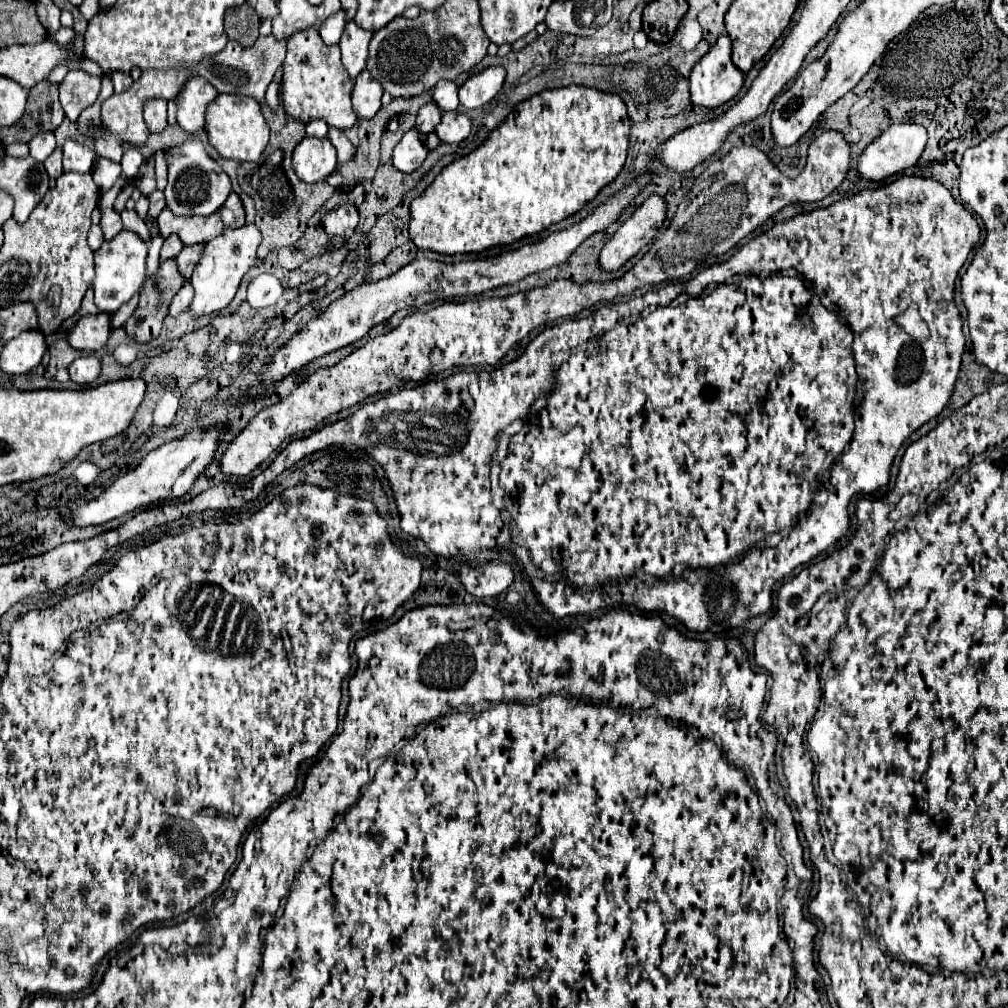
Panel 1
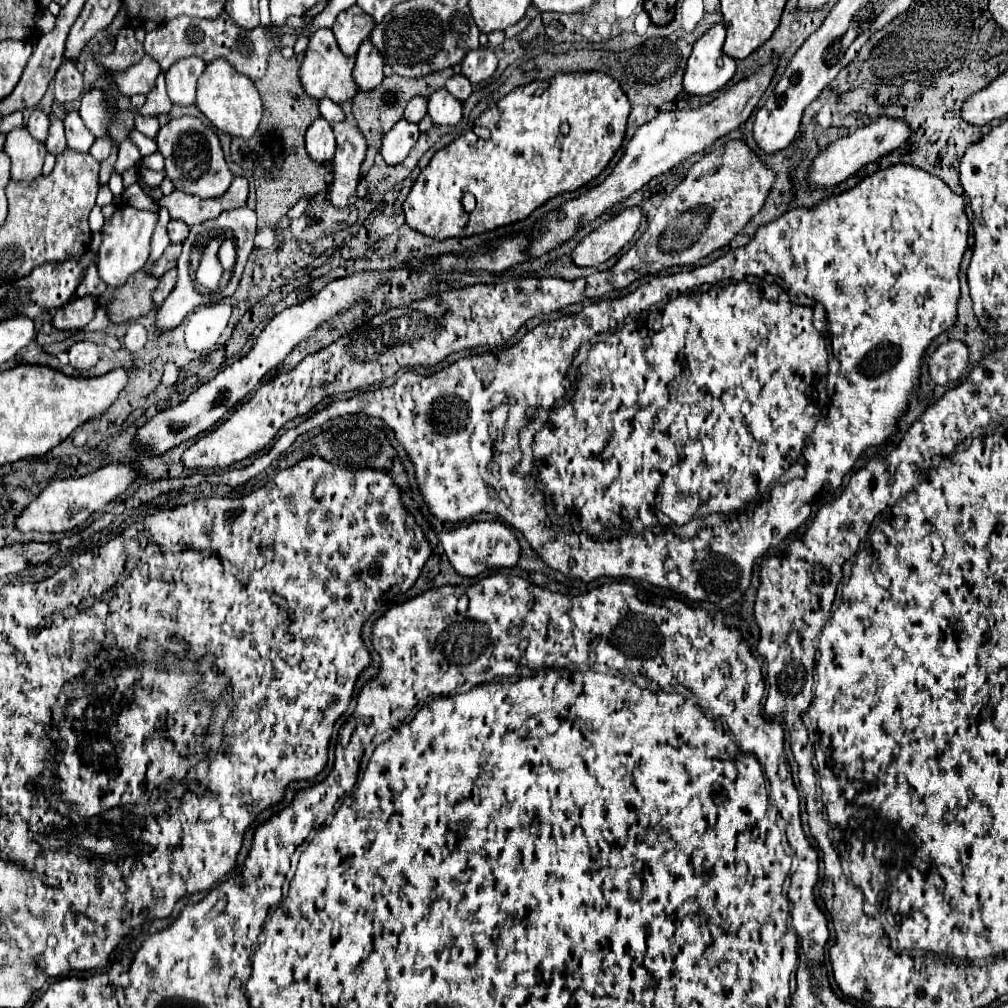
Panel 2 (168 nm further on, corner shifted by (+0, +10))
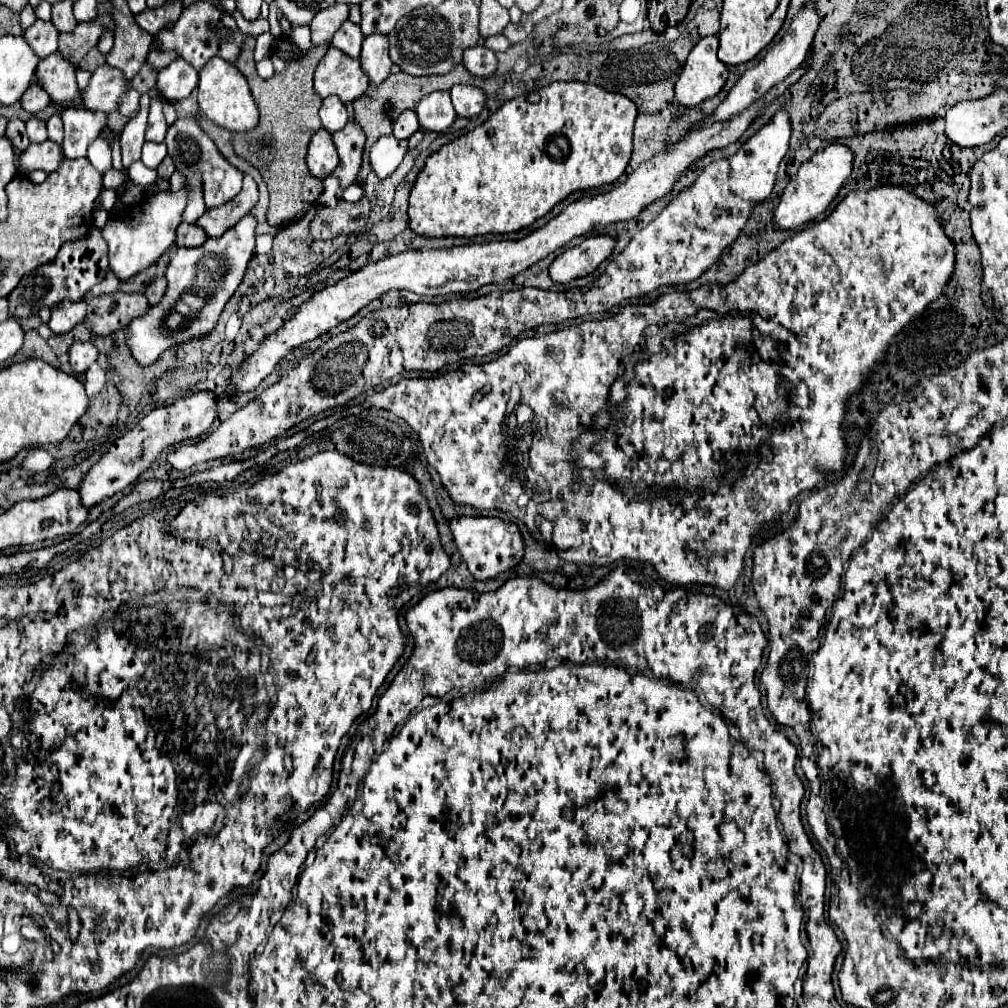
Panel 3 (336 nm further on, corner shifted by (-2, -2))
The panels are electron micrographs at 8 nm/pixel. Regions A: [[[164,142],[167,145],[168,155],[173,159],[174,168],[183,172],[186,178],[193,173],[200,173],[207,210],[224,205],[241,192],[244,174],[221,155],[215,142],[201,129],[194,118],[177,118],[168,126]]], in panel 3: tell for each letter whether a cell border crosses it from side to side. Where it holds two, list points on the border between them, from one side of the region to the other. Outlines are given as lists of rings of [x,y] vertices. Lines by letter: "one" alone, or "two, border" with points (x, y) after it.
A: one

